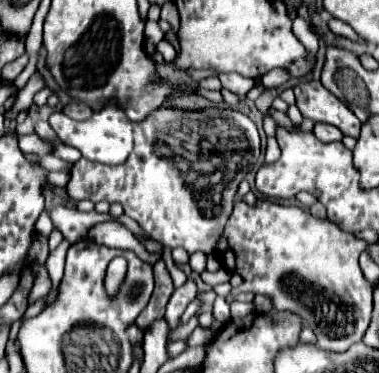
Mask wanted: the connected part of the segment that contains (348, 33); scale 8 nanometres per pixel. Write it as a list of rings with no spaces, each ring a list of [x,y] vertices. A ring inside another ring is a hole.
[[[329,18],[329,28],[331,28],[333,34],[345,36],[345,38],[349,38],[349,40],[361,40],[361,38],[353,32],[351,26],[347,26],[345,22],[341,22],[341,20],[337,20],[337,18]]]

